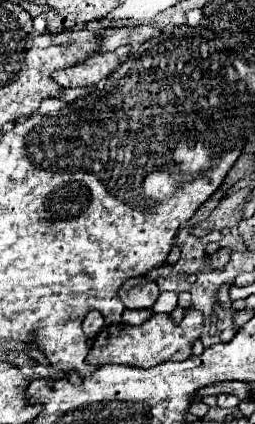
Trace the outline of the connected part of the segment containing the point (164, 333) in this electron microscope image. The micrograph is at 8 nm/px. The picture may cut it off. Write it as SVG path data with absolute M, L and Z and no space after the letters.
M189 309L181 323L175 323L167 313L155 313L141 325L107 325L93 341L93 347L87 355L87 363L91 365L105 365L105 363L119 363L119 365L135 365L135 367L153 367L163 361L185 361L191 357L191 347L195 339L199 339L203 331L203 313L197 309Z

